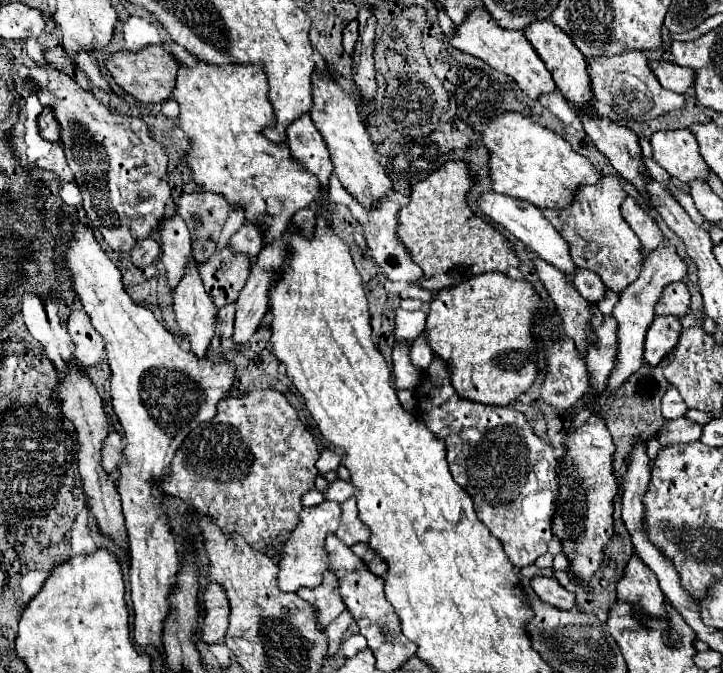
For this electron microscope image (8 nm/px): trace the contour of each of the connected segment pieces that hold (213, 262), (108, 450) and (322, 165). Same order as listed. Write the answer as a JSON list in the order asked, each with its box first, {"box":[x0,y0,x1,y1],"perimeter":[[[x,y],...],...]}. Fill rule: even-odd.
[{"box":[201,245,251,307],"perimeter":[[[225,245],[201,265],[201,279],[205,283],[205,289],[213,295],[215,305],[223,307],[239,297],[249,271],[251,257],[245,253],[235,253],[229,245]]]},{"box":[103,429,123,473],"perimeter":[[[109,429],[109,439],[105,439],[105,447],[103,447],[103,465],[107,473],[115,473],[119,471],[123,459],[123,441],[121,435],[115,429]]]},{"box":[287,115,333,185],"perimeter":[[[301,115],[301,119],[295,119],[289,125],[287,145],[293,153],[293,159],[301,163],[311,175],[315,175],[321,185],[329,183],[333,161],[321,133],[317,131],[309,115]]]}]

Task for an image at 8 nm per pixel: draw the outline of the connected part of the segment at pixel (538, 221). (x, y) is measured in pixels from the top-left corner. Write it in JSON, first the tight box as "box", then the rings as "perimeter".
{"box":[479,193,577,275],"perimeter":[[[485,193],[479,197],[479,209],[491,217],[495,223],[503,225],[507,231],[511,231],[519,241],[523,241],[531,251],[535,251],[541,259],[545,259],[549,265],[557,267],[561,273],[565,275],[575,275],[577,273],[577,265],[571,257],[569,251],[569,243],[561,237],[561,233],[545,219],[545,215],[541,213],[539,207],[533,207],[531,203],[519,201],[519,199],[509,199],[507,195],[497,195],[497,193]]]}

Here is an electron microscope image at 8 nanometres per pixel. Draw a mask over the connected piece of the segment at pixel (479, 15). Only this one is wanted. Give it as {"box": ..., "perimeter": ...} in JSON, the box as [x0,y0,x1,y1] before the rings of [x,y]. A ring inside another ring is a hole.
{"box":[449,11,555,99],"perimeter":[[[473,11],[469,15],[469,19],[457,27],[457,35],[453,39],[449,39],[449,43],[463,51],[463,53],[469,53],[473,57],[479,57],[483,59],[487,65],[491,65],[493,69],[499,69],[503,71],[505,75],[513,77],[517,81],[517,85],[531,97],[531,99],[537,99],[537,95],[541,93],[551,93],[555,91],[555,83],[551,79],[551,73],[547,71],[545,63],[541,61],[541,57],[537,55],[537,51],[533,49],[531,43],[527,43],[527,37],[523,35],[523,31],[507,31],[507,29],[501,29],[491,17],[487,11]]]}

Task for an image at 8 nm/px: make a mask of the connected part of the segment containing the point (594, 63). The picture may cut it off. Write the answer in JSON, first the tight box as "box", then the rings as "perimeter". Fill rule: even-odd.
{"box":[589,51,685,121],"perimeter":[[[629,51],[625,55],[591,59],[589,75],[591,75],[591,87],[593,87],[595,99],[611,105],[611,109],[621,119],[647,121],[647,119],[655,119],[663,113],[669,113],[669,111],[685,109],[685,97],[661,87],[661,83],[655,79],[655,75],[649,67],[647,55],[641,51]]]}

